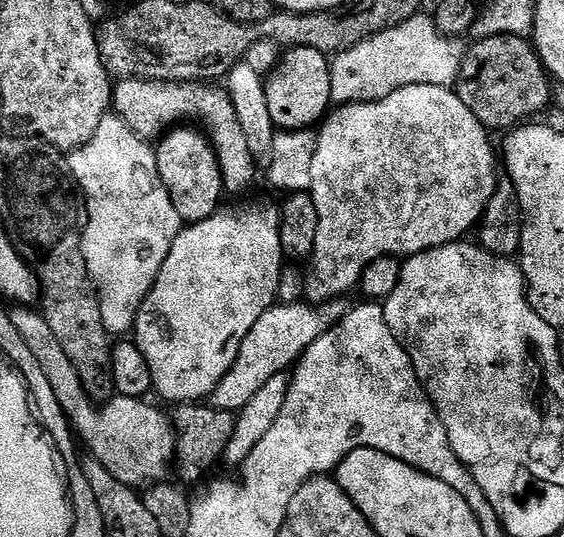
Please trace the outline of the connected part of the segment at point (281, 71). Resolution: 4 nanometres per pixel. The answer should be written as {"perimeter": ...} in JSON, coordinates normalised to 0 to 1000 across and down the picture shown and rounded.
{"perimeter":[[[518,86],[500,99],[498,114],[470,145],[473,201],[488,235],[498,242],[543,242],[578,218],[590,190],[585,127],[582,102],[550,86]]]}

